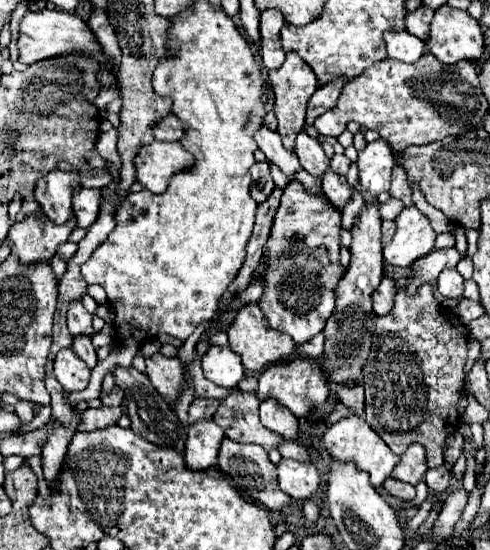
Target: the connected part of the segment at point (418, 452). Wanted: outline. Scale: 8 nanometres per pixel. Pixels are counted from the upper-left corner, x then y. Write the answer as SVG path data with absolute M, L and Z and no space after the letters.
M412 443L402 455L396 469L392 471L392 477L416 485L424 477L426 469L428 467L426 467L426 457L424 457L424 447L420 443Z

